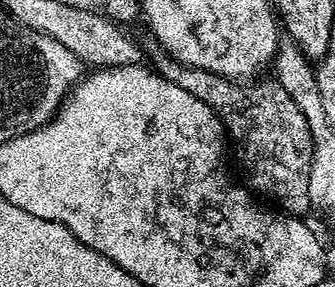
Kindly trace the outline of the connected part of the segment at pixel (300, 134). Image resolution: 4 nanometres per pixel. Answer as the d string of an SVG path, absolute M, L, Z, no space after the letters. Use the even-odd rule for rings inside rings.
M154 46L148 52L148 60L154 71L176 82L176 86L184 86L188 94L207 104L222 121L229 139L243 144L242 168L246 171L245 183L259 197L267 196L262 198L267 201L275 200L279 204L275 205L283 213L299 218L311 211L308 182L310 164L314 161L314 142L308 128L308 118L304 118L304 113L300 106L296 106L292 94L288 94L288 90L284 90L277 79L259 79L257 82L229 80L226 76L218 76L208 70L189 68L187 64L172 59L160 46Z

